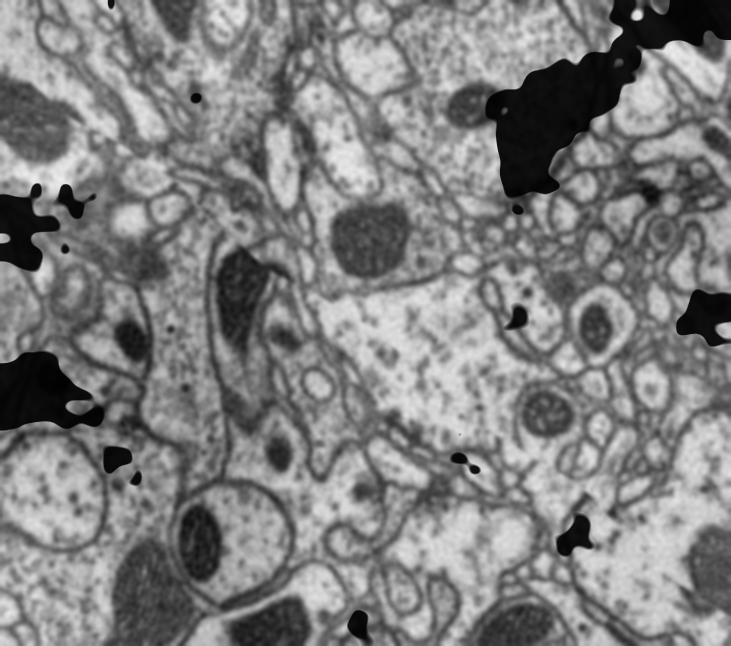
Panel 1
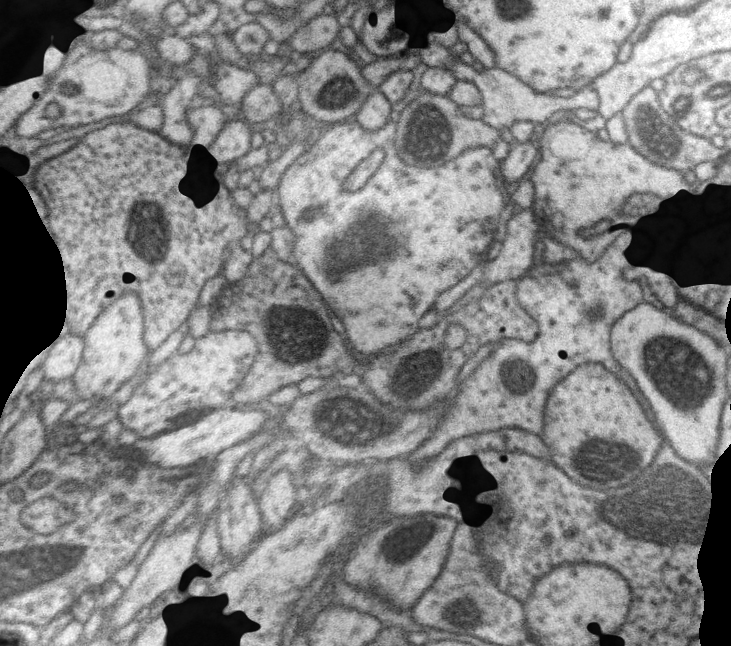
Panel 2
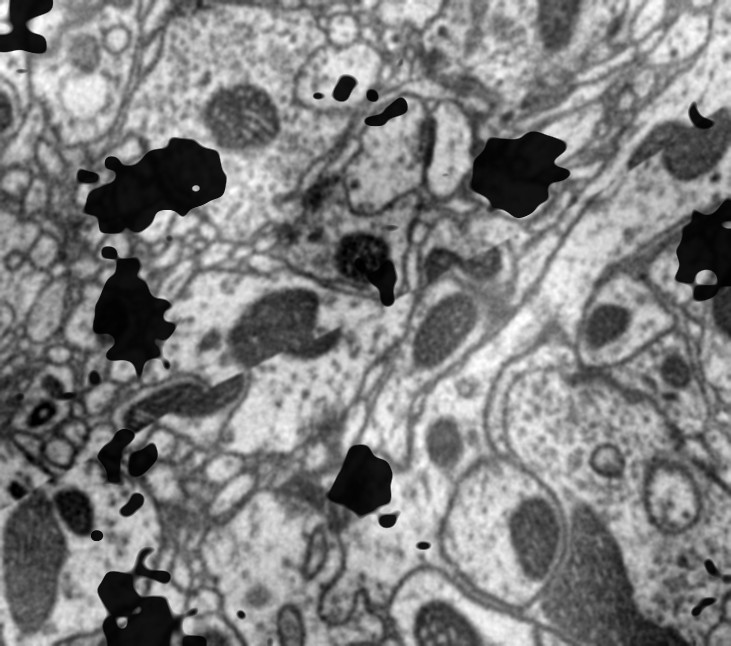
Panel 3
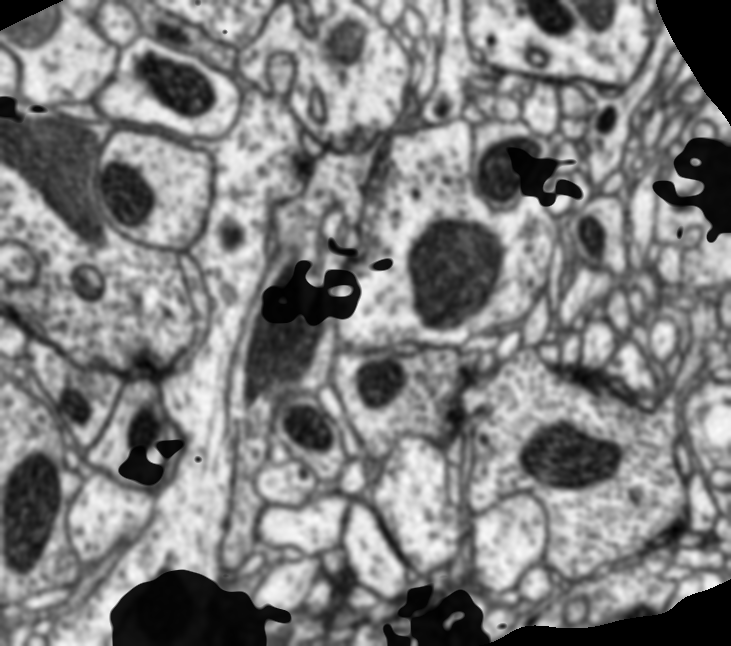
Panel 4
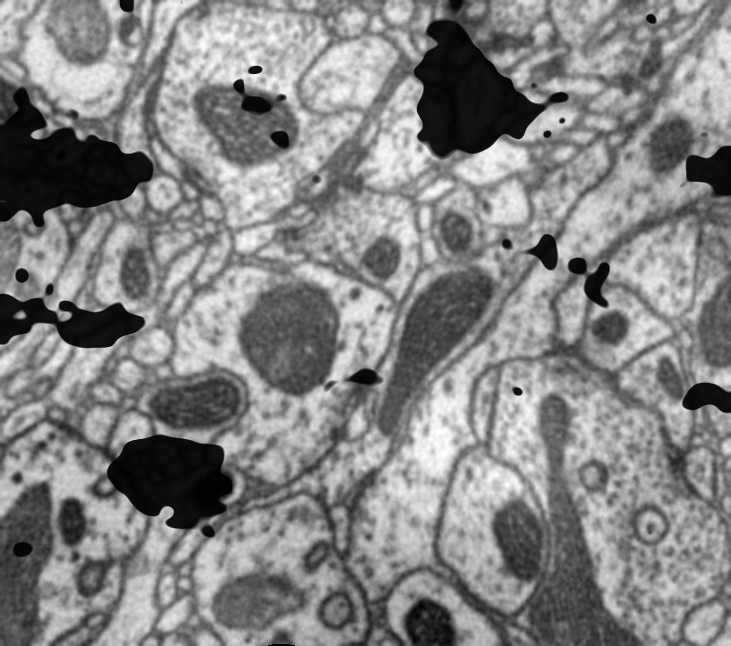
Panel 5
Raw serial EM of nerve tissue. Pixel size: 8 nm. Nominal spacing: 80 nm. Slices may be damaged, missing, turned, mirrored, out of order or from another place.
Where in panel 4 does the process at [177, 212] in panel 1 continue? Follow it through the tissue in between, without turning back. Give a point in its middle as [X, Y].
[288, 484]

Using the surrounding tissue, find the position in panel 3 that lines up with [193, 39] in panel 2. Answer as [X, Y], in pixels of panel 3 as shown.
[46, 197]

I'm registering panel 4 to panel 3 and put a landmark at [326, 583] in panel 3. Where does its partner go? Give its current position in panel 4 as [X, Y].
[300, 85]

